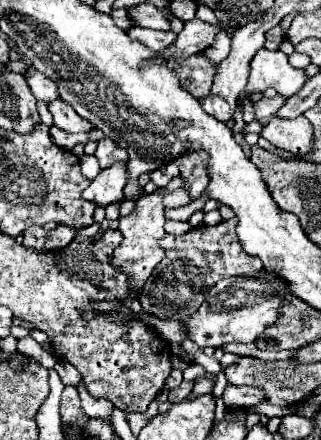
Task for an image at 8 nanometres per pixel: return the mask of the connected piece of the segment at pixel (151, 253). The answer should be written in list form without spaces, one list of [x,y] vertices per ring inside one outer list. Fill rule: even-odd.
[[[178,176],[172,178],[166,188],[158,188],[154,194],[144,194],[142,198],[138,198],[134,212],[130,216],[126,216],[126,218],[120,218],[120,226],[118,228],[120,228],[122,236],[124,236],[124,240],[114,250],[112,264],[118,270],[122,270],[122,272],[126,272],[126,274],[132,276],[132,280],[136,282],[136,284],[132,284],[134,290],[140,290],[144,286],[144,282],[150,278],[150,274],[156,268],[156,264],[164,258],[164,248],[158,244],[160,238],[166,236],[166,230],[164,230],[164,222],[166,222],[164,210],[166,208],[164,208],[164,202],[162,202],[164,194],[174,192],[178,188],[184,188],[184,184],[186,184],[184,178],[178,178]]]

